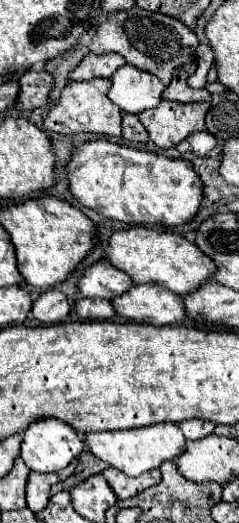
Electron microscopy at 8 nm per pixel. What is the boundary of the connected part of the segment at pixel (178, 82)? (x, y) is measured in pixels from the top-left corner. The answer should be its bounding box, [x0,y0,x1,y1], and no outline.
[163,62,211,102]

